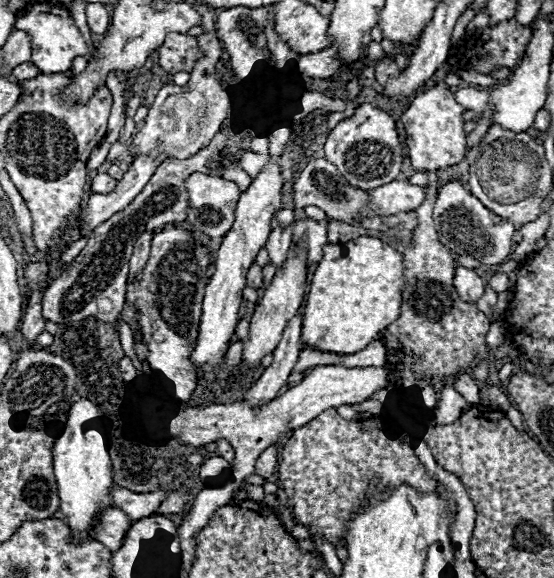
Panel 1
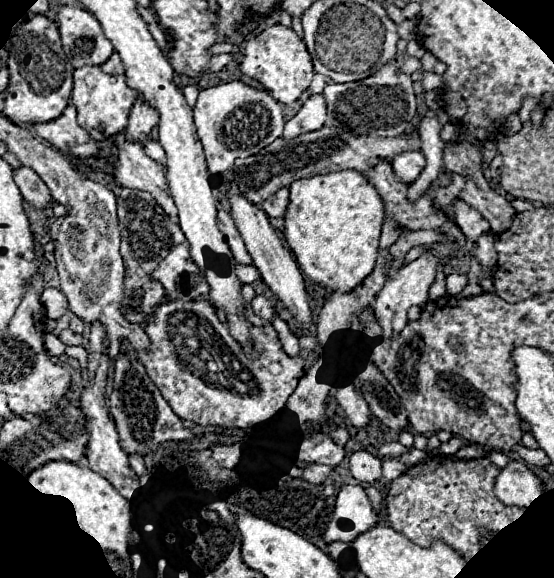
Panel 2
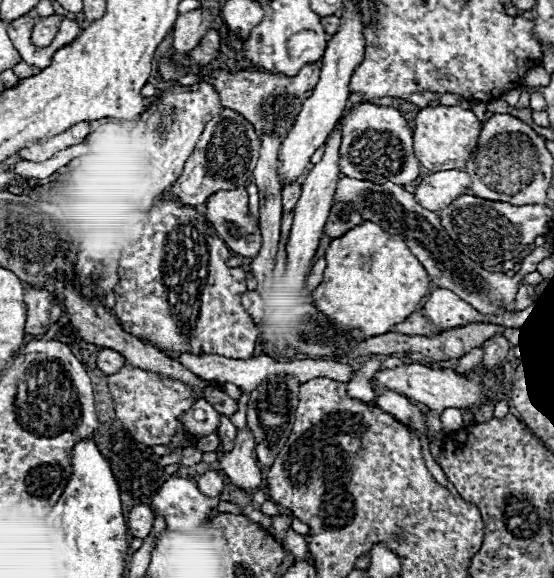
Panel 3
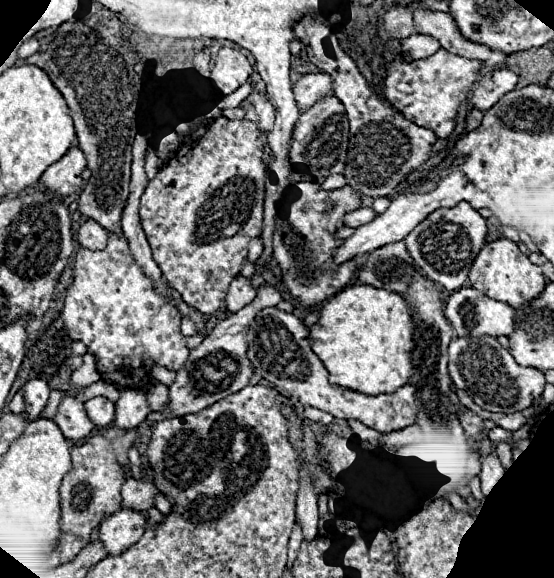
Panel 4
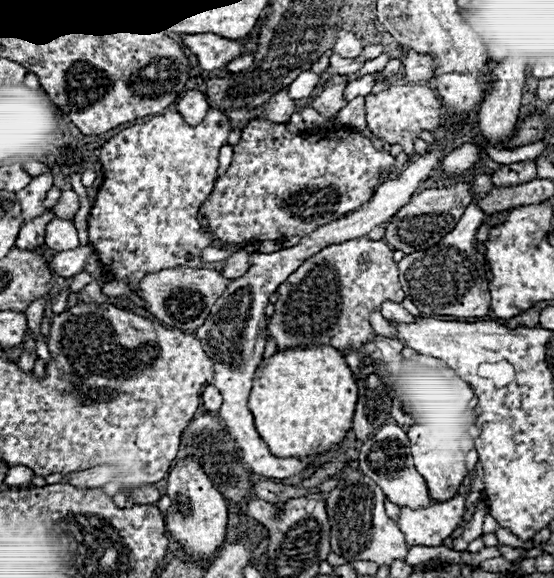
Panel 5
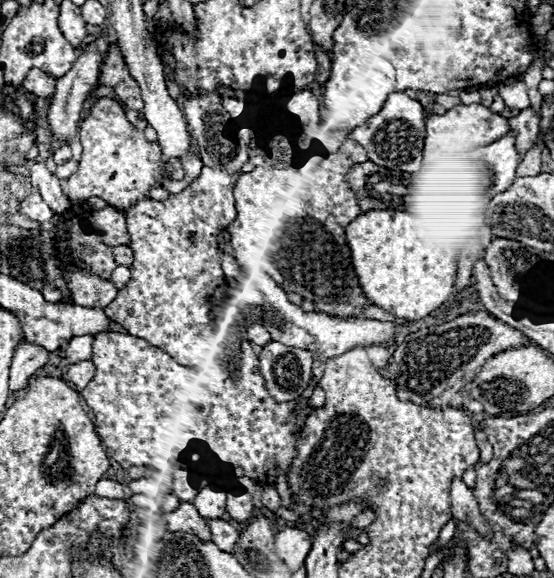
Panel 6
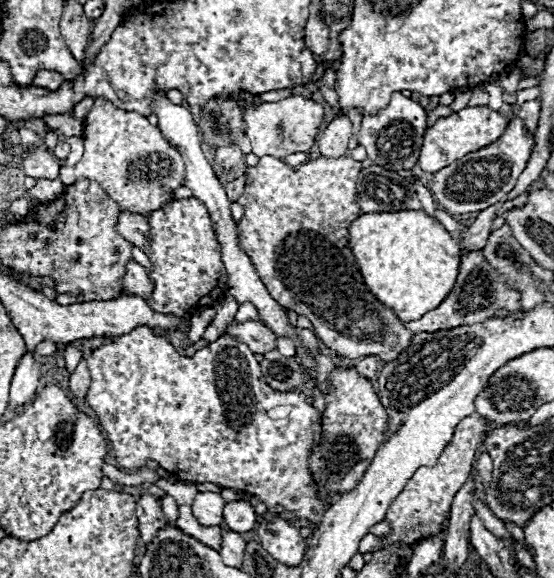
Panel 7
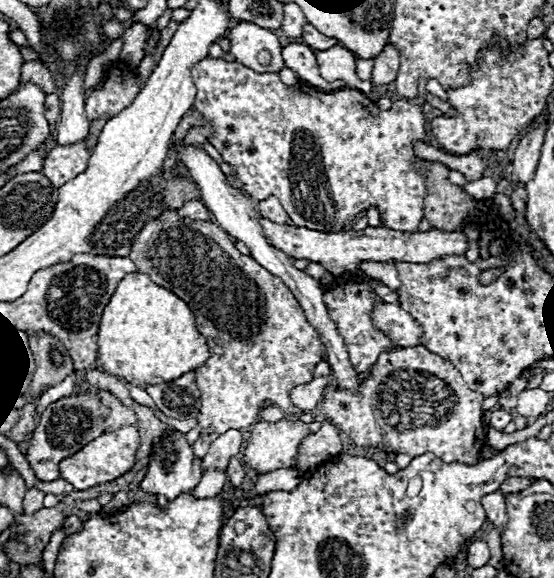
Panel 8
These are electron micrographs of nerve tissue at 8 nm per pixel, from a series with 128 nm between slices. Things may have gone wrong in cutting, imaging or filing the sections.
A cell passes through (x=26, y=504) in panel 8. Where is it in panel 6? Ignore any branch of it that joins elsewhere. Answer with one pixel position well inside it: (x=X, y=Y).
(x=527, y=124)

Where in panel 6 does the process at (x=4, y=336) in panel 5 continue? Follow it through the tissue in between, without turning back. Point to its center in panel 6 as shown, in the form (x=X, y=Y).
(x=292, y=545)

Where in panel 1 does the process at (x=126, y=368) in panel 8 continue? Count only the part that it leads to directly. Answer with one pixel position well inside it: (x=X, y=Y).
(x=358, y=289)

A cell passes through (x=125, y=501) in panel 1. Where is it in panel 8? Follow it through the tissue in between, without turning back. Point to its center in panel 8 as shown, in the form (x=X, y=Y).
(x=292, y=24)

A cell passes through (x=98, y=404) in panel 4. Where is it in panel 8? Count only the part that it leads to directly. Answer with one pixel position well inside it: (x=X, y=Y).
(x=337, y=63)

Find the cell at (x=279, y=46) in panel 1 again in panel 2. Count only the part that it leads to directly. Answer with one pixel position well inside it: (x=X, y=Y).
(x=138, y=170)

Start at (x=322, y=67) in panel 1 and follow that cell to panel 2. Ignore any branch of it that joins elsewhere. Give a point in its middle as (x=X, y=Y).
(x=143, y=119)

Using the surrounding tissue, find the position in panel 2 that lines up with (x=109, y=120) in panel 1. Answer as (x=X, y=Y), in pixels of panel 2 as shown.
(x=39, y=292)

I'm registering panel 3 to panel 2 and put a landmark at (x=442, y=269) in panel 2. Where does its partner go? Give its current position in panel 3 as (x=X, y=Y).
(x=406, y=394)

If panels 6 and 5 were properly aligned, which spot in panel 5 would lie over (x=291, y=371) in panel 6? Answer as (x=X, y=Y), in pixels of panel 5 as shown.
(x=190, y=306)

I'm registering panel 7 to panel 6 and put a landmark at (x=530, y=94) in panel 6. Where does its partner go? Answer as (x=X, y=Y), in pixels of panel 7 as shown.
(x=527, y=100)

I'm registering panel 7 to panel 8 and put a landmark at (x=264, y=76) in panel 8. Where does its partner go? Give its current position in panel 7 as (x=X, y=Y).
(x=274, y=502)

